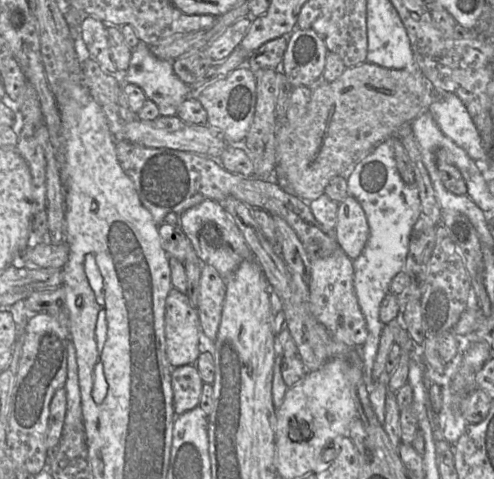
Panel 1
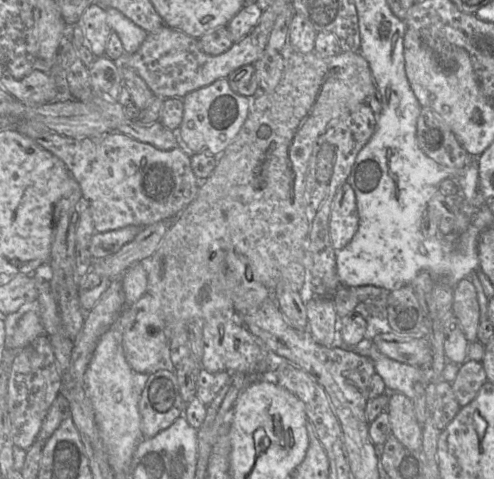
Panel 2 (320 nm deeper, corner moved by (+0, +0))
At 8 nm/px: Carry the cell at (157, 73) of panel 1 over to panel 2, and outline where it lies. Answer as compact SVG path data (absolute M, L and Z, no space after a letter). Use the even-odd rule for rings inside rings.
M107 8L107 23L112 31L119 36L125 54L134 54L146 39L148 33L132 22L124 14L115 8Z

